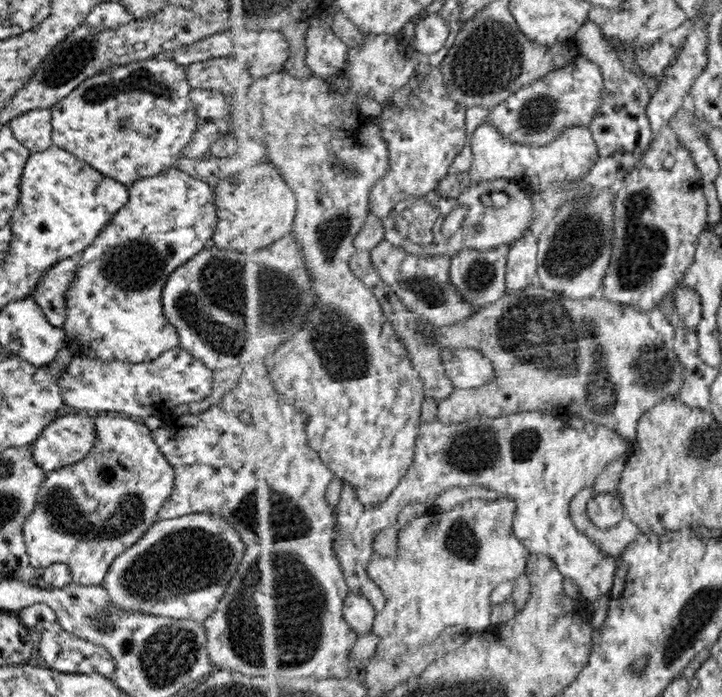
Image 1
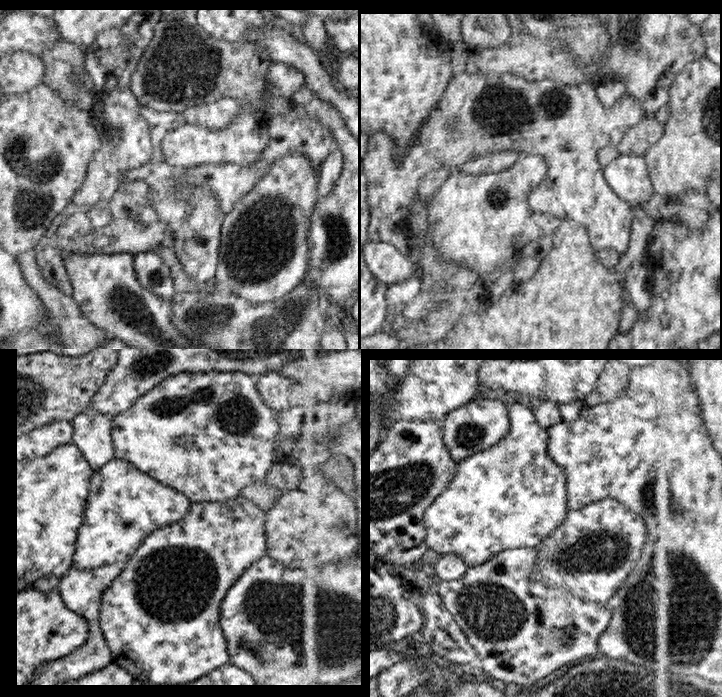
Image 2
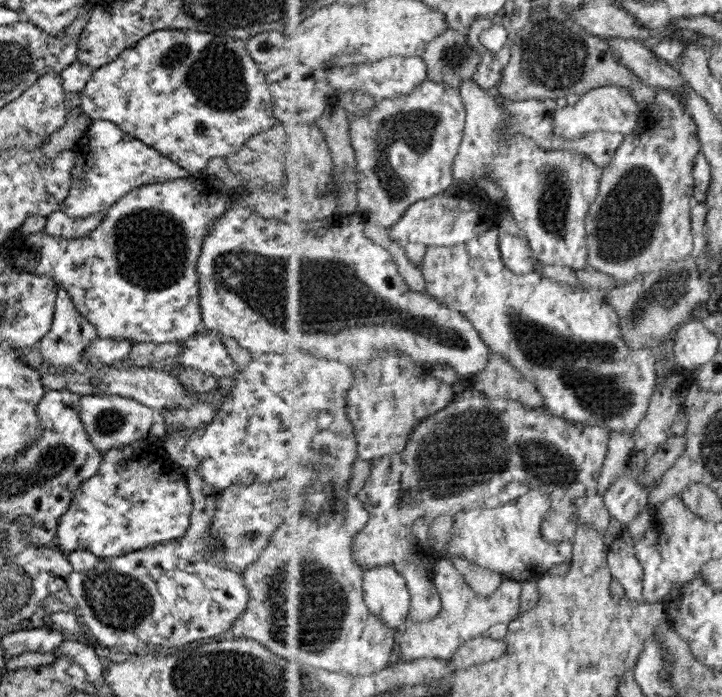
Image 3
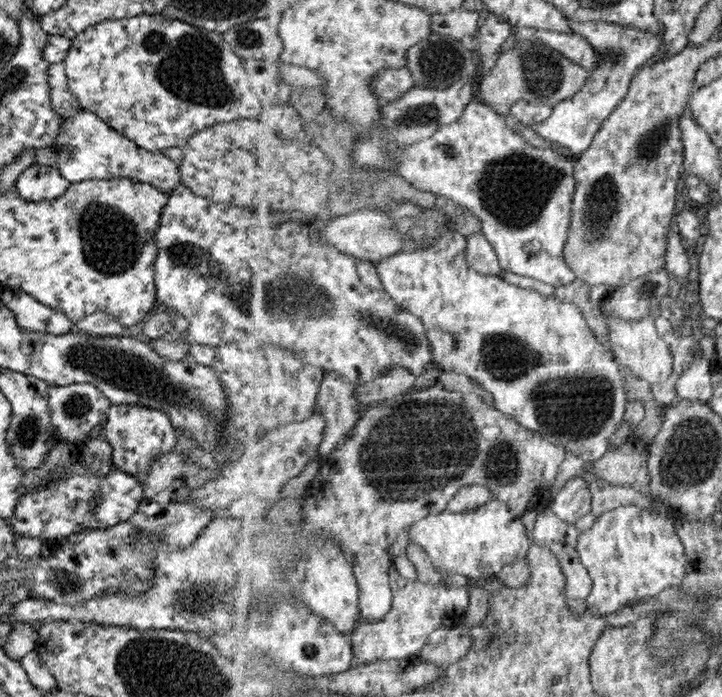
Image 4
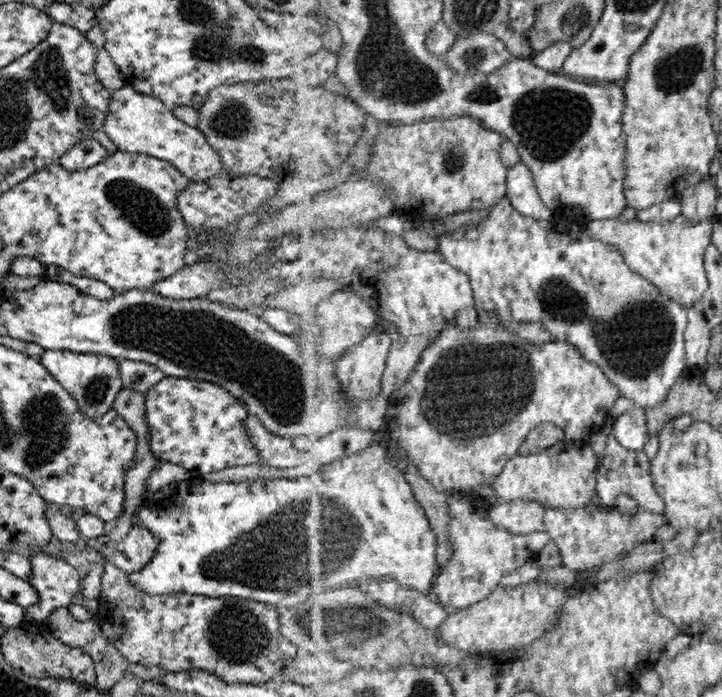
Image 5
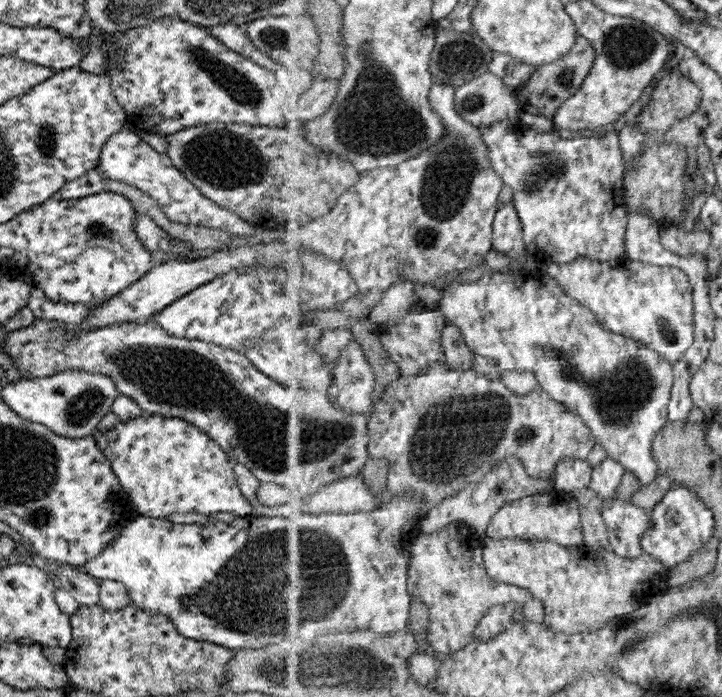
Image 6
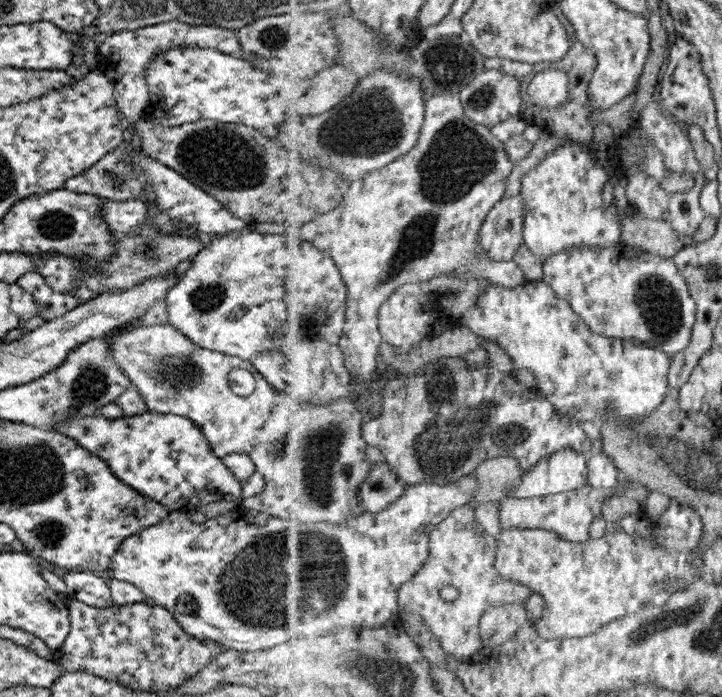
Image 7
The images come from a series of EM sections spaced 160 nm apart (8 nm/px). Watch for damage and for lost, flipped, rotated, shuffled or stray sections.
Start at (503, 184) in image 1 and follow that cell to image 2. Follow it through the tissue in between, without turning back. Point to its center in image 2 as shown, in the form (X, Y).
(136, 229)

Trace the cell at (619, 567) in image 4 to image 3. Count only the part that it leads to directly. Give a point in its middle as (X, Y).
(677, 546)

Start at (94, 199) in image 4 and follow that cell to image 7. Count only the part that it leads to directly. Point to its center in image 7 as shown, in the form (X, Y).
(57, 223)

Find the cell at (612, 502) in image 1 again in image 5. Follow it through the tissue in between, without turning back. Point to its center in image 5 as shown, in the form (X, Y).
(632, 430)

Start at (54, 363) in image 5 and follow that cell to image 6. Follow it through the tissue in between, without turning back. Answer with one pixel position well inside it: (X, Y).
(70, 403)

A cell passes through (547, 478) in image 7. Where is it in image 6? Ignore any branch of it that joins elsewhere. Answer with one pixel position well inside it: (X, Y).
(573, 475)

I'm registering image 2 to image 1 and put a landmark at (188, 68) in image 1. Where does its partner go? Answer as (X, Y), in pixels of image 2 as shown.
(257, 388)

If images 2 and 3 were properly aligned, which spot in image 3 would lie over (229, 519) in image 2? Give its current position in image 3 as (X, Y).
(213, 183)

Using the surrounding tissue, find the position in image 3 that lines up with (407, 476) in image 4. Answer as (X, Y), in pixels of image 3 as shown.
(451, 472)

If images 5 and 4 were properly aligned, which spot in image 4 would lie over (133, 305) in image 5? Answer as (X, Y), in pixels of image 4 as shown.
(81, 331)

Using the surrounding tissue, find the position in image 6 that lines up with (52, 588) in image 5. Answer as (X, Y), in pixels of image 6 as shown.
(29, 625)

